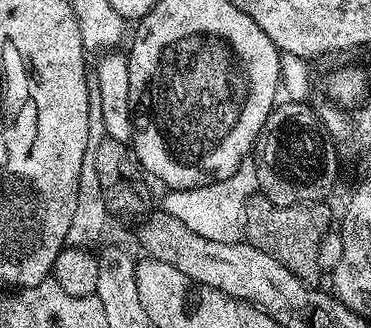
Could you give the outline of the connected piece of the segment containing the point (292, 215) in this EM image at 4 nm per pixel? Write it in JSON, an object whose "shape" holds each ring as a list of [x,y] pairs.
{"shape":[[[261,194],[253,195],[243,215],[246,243],[257,250],[265,250],[269,258],[277,258],[277,262],[281,262],[281,266],[285,266],[285,270],[289,270],[289,274],[296,276],[302,284],[318,285],[321,269],[317,262],[317,249],[321,238],[325,238],[325,234],[333,228],[331,212],[325,205],[323,202],[312,202],[297,206],[273,206],[269,198]]]}

